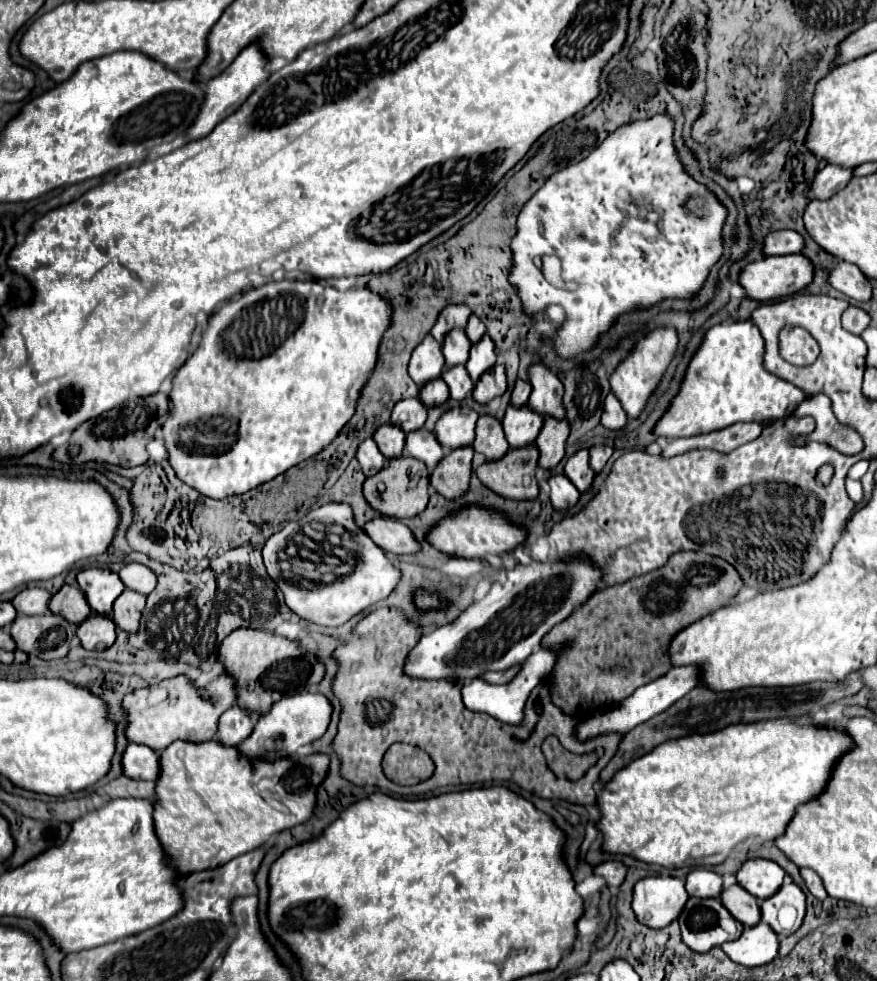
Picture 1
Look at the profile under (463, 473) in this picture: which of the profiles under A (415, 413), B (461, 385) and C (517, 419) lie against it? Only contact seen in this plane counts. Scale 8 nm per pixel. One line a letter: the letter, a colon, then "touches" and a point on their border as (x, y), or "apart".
A: apart
B: apart
C: apart

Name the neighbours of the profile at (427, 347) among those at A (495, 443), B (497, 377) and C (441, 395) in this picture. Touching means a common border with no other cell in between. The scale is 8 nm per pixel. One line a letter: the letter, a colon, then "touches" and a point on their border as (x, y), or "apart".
A: apart
B: apart
C: touches (428, 382)

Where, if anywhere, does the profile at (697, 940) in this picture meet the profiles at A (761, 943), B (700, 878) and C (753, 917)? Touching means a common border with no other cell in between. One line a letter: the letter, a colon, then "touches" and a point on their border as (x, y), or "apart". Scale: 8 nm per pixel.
A: touches (733, 940)
B: touches (703, 897)
C: touches (731, 913)

